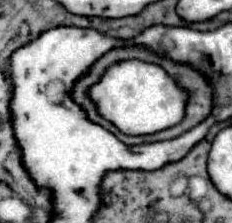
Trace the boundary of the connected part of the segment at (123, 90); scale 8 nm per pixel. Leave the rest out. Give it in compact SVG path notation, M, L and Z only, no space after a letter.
M140 60L110 66L102 80L90 88L90 96L96 102L98 112L120 132L130 136L154 134L178 124L184 118L184 106L188 100L186 90L170 82L170 76L160 66Z

